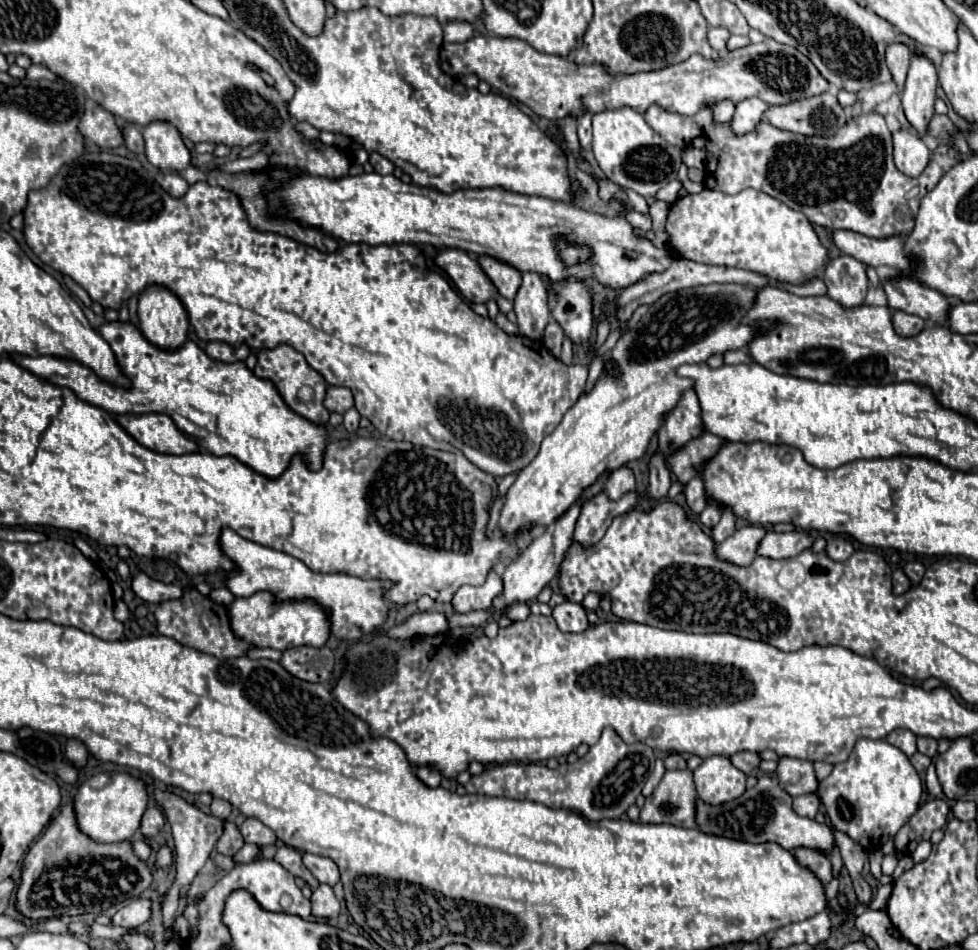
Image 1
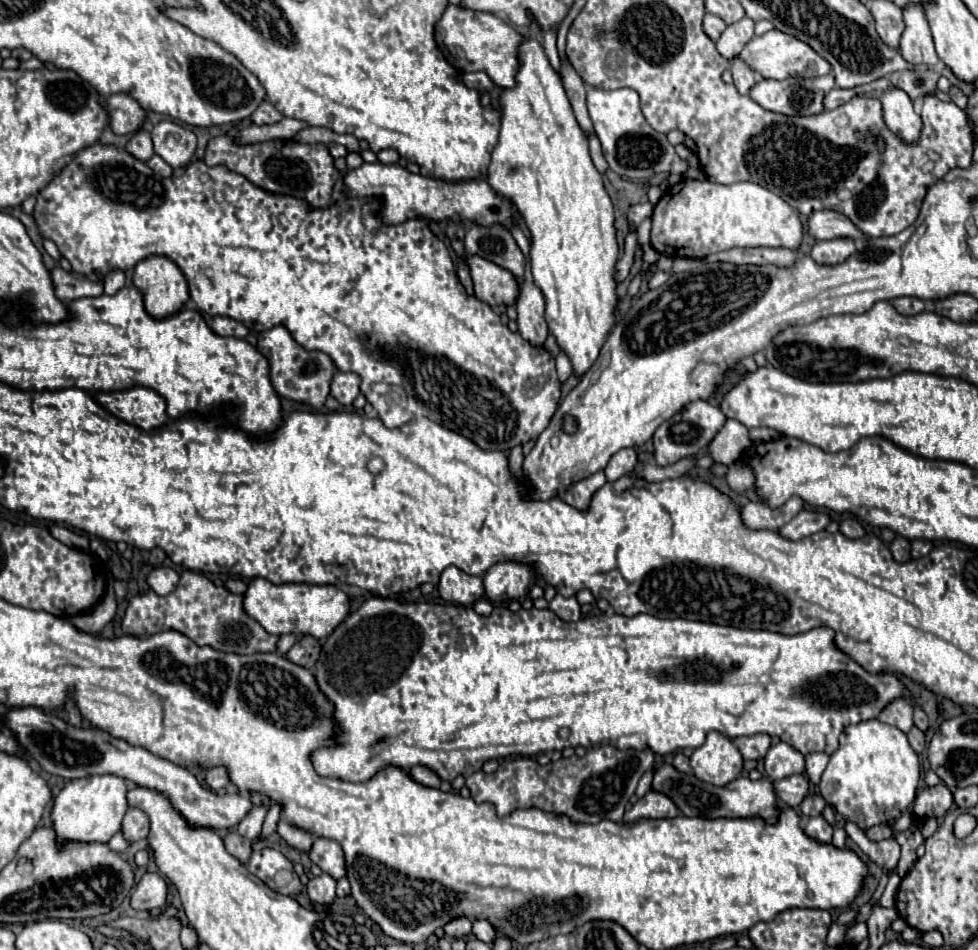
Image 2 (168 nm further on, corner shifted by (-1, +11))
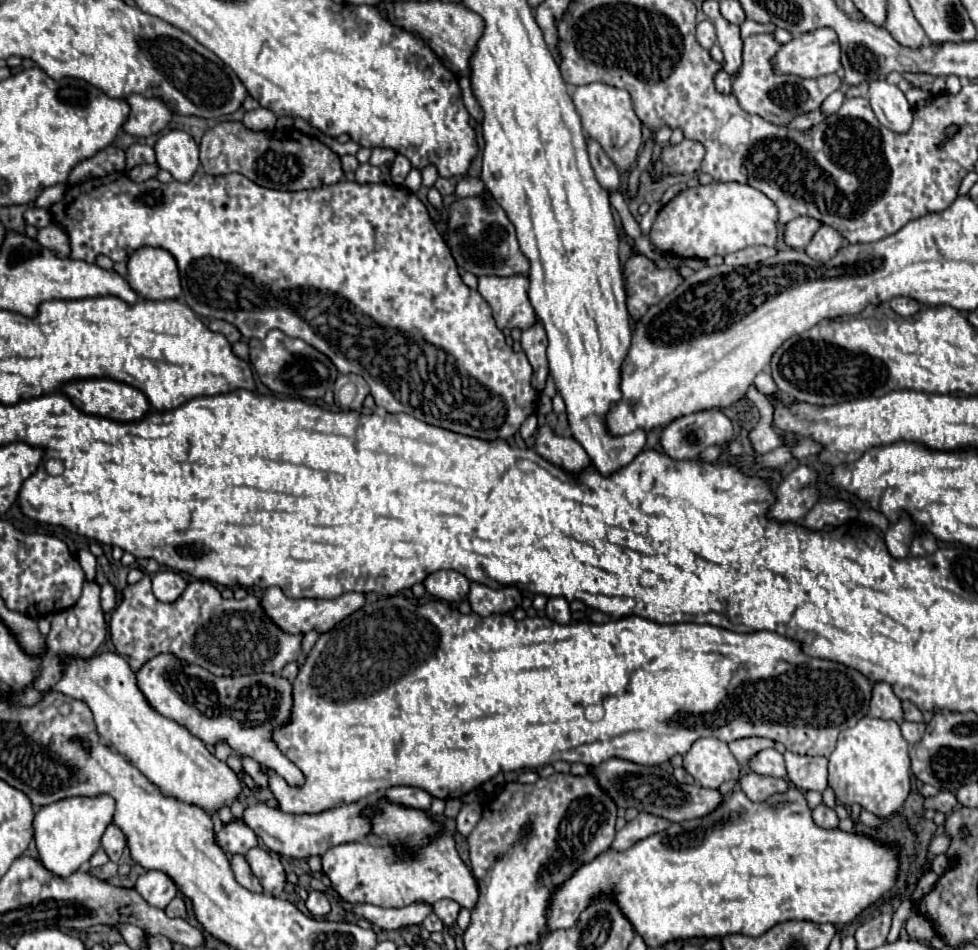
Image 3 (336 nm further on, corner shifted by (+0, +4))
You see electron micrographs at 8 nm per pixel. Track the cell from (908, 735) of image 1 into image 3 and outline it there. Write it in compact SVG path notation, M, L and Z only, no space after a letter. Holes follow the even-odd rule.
M878 681L872 687L870 715L880 717L880 719L894 719L896 723L902 723L900 699L894 695L892 687L888 683L884 683L884 681Z

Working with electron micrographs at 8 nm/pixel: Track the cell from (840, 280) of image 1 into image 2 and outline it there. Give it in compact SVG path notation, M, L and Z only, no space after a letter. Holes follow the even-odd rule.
M823 240L823 242L817 242L811 250L811 258L817 264L827 264L827 266L841 264L851 254L855 254L853 240Z

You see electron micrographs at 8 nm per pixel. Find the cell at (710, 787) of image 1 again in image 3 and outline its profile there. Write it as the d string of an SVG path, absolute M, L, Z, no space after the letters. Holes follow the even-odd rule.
M714 737L696 739L684 755L682 765L702 787L708 789L716 789L720 783L740 777L740 763L734 759L728 745Z

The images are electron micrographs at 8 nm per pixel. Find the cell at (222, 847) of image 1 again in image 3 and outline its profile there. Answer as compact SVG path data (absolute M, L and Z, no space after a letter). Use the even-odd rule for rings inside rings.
M234 855L232 857L232 871L236 875L236 881L246 887L248 891L254 891L254 893L262 893L262 885L258 883L258 879L252 875L244 855Z

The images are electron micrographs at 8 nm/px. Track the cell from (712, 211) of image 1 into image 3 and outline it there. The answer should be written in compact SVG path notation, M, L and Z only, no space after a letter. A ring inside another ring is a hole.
M710 183L682 191L676 199L664 205L650 229L652 243L662 253L676 257L710 259L712 255L728 255L754 245L774 247L778 209L770 199L744 183Z

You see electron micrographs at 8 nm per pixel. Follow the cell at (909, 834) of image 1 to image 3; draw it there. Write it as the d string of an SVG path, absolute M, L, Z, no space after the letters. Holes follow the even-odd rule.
M940 791L936 797L928 797L924 801L924 807L930 809L934 807L936 811L942 811L942 813L952 813L952 809L958 805L956 801L956 795L950 793L950 791Z

